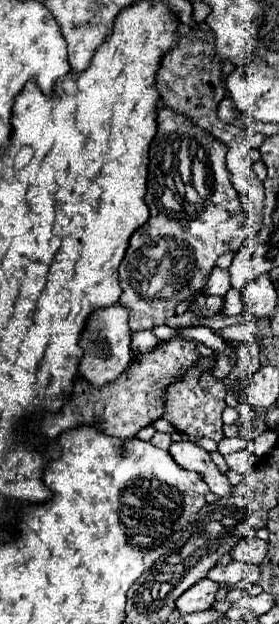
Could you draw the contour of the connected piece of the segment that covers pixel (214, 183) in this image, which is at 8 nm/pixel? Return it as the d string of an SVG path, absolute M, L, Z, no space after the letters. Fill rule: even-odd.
M168 107L158 111L156 123L158 133L150 145L146 197L150 219L134 231L130 247L118 267L122 287L120 303L130 311L128 321L132 331L154 329L174 317L176 307L182 301L202 293L216 259L224 253L236 253L248 237L244 231L246 215L224 163L228 147L208 135L208 131L196 127L186 115ZM190 183L192 187L194 183L202 183L196 189L198 199L186 195L186 187ZM144 245L148 245L146 251L150 251L148 261L146 253L142 253ZM160 279L164 283L162 289Z

